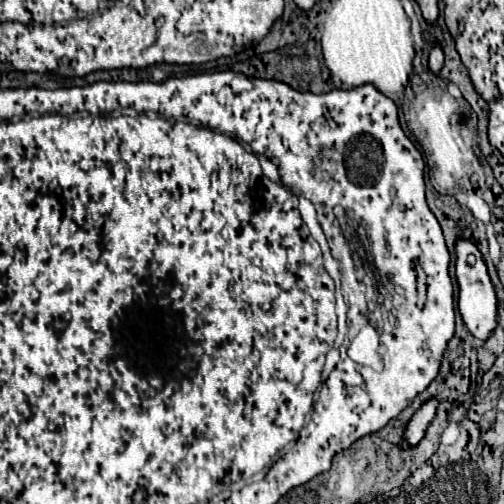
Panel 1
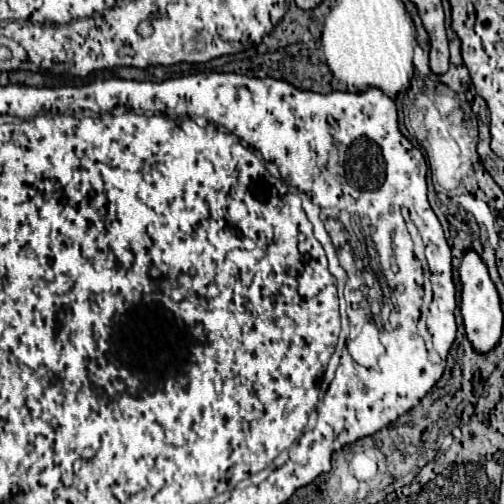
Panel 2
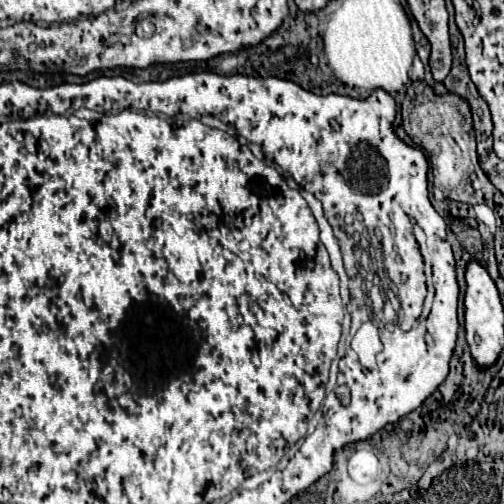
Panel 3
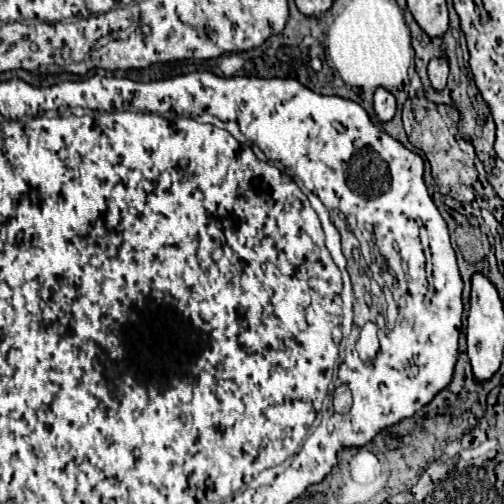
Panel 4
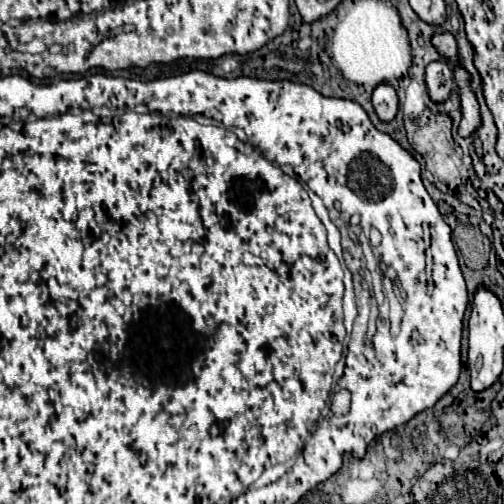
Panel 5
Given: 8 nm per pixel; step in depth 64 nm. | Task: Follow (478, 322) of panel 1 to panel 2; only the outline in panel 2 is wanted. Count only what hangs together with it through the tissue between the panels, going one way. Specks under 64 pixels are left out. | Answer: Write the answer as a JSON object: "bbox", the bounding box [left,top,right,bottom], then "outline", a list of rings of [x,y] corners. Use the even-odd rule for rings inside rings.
{"bbox":[458,250,502,354],"outline":[[[474,250],[464,252],[458,272],[460,272],[460,282],[462,282],[460,312],[464,318],[464,326],[466,326],[466,336],[478,352],[482,354],[490,352],[498,344],[500,334],[502,334],[502,310],[500,310],[500,298],[498,298],[496,286],[488,276],[486,264]]]}

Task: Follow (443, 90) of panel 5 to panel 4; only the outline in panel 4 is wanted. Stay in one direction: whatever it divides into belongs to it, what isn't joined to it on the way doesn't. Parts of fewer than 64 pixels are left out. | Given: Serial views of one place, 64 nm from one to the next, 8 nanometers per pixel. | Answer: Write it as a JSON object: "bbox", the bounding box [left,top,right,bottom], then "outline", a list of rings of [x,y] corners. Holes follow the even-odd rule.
{"bbox":[428,58,448,90],"outline":[[[432,58],[428,64],[428,76],[436,90],[442,90],[446,86],[448,78],[448,60],[446,58]]]}

